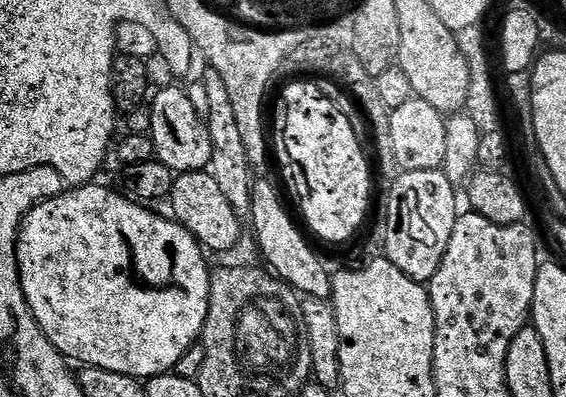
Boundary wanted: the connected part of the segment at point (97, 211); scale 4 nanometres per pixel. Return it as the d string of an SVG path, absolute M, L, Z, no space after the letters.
M90 183L80 188L73 187L62 195L58 201L49 201L45 206L42 204L36 210L35 215L26 216L20 231L19 244L17 247L16 264L19 266L19 285L23 290L23 297L29 300L29 309L32 320L37 322L46 339L53 344L70 362L82 361L82 366L91 369L102 369L108 373L118 373L124 377L138 379L150 379L161 374L168 374L176 370L176 365L185 357L189 348L198 344L207 319L211 297L209 297L209 269L205 266L205 257L198 238L186 226L161 215L158 221L153 221L153 213L145 217L145 213L137 213L136 200L130 199L125 207L119 207L111 203L105 205L105 196L109 191L105 185Z

